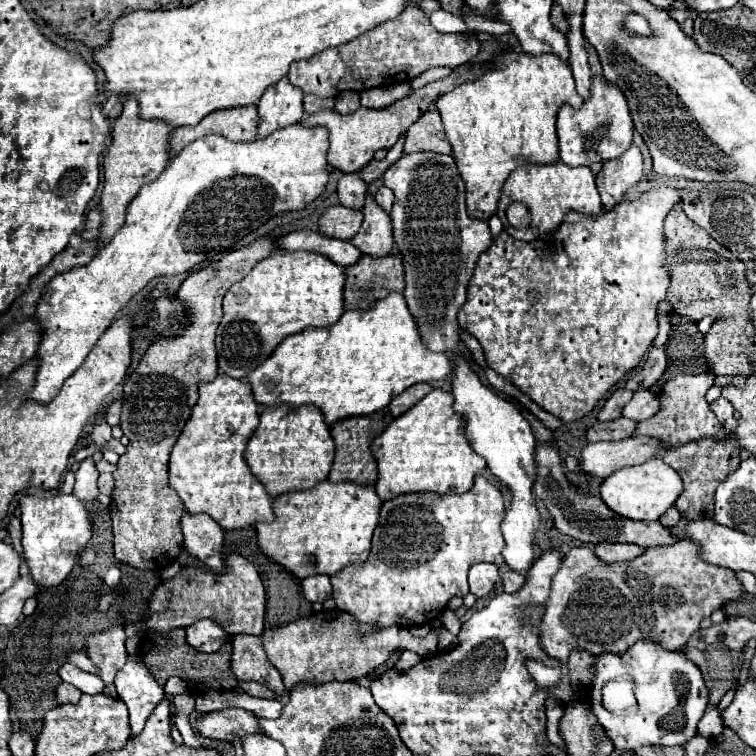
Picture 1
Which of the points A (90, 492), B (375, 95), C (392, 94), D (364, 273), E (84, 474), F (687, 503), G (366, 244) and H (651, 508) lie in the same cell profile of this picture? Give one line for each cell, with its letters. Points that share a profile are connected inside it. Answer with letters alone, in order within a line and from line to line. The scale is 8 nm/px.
A E
B C
D
F
G
H

